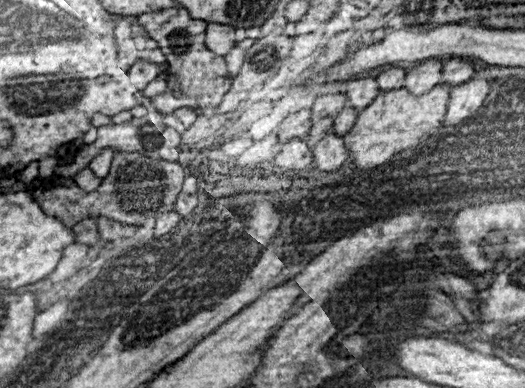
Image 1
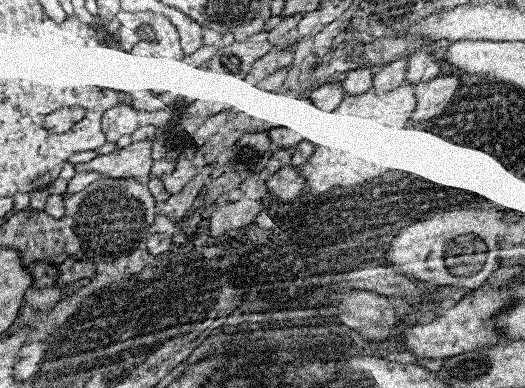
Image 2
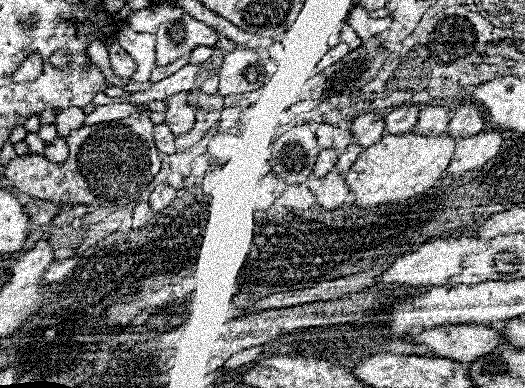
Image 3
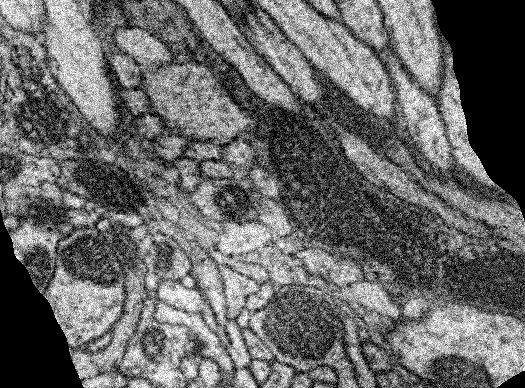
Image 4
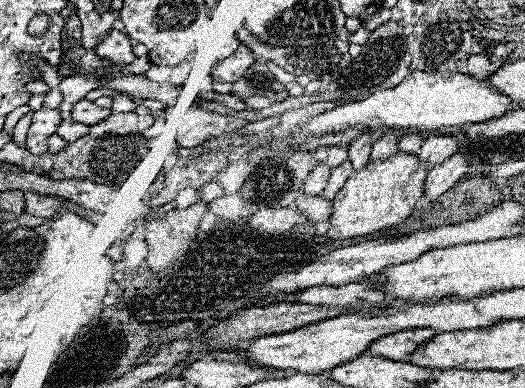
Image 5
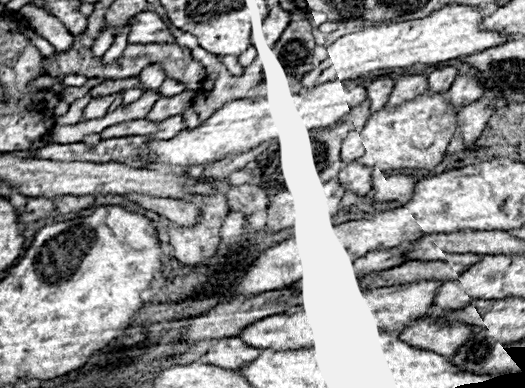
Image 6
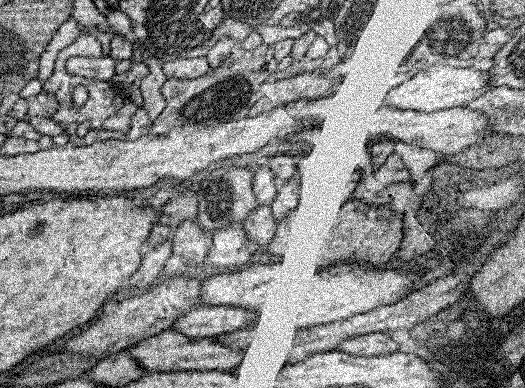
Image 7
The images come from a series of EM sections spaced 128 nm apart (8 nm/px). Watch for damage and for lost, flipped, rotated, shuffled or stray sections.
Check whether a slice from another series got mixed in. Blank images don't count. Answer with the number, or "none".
none

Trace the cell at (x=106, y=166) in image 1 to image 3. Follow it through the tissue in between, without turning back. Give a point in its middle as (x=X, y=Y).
(x=115, y=112)

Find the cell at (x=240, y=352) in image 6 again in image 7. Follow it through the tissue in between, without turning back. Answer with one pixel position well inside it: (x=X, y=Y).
(x=117, y=371)

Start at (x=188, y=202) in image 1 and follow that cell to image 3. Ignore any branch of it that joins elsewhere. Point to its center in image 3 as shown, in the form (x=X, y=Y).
(x=161, y=197)

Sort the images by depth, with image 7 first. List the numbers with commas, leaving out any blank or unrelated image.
7, 6, 5, 4, 3, 2, 1

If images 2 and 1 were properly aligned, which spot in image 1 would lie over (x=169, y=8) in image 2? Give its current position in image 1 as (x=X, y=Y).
(x=198, y=9)

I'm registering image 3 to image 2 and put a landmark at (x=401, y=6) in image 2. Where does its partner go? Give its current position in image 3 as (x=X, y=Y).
(x=460, y=41)

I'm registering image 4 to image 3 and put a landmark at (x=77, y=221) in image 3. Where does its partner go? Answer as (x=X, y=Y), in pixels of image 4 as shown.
(x=374, y=336)

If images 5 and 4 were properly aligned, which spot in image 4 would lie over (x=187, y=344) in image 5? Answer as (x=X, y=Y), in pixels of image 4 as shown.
(x=431, y=203)

